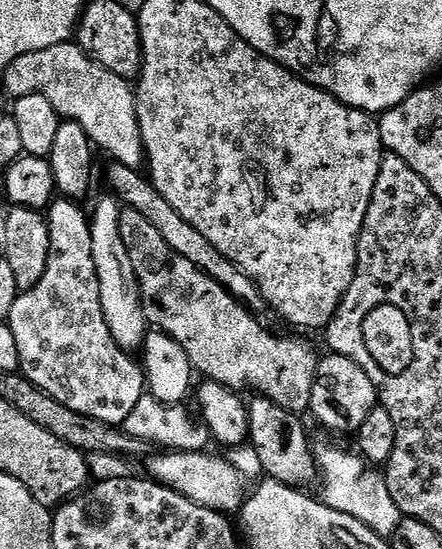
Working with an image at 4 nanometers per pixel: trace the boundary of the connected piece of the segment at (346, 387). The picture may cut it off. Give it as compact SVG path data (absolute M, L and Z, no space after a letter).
M330 352L329 357L322 356L317 363L315 387L311 387L311 403L308 412L325 429L333 433L356 434L359 427L363 427L367 415L378 408L377 388L371 379L367 379L367 371L359 367L351 359L343 355Z

